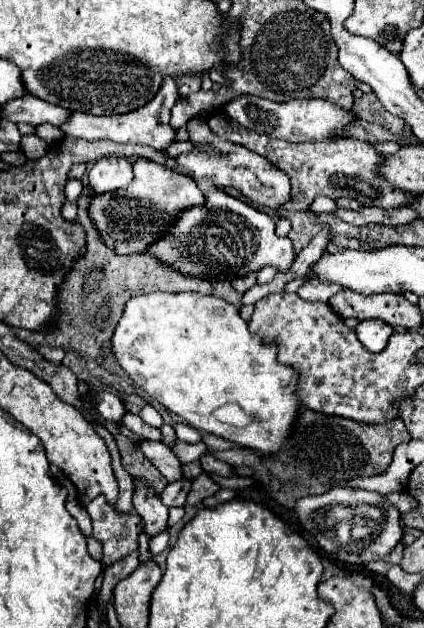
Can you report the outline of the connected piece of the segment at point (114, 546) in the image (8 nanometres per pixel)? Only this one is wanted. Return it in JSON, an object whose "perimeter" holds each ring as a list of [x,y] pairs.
{"perimeter":[[[104,497],[90,501],[86,509],[92,517],[92,535],[104,545],[102,563],[106,567],[138,549],[136,533],[140,531],[142,519],[136,513],[120,513],[112,505],[108,505]]]}

